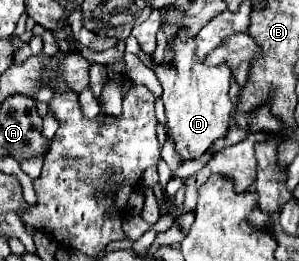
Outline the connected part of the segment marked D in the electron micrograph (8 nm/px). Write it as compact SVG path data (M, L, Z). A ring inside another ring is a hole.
M180 28L176 36L168 42L166 48L166 62L162 68L156 68L156 76L162 84L162 100L166 108L166 118L170 126L170 136L176 142L176 150L184 160L198 158L206 152L214 140L226 136L232 102L228 98L232 70L228 70L226 62L216 66L206 66L204 62L196 60L196 40L188 36L186 28Z

